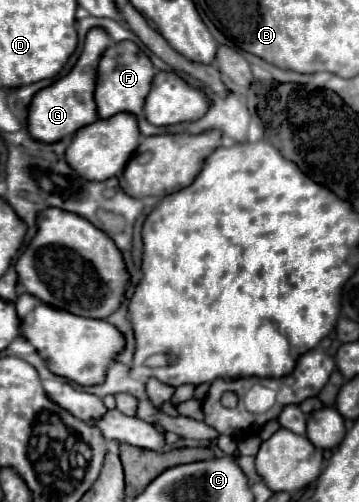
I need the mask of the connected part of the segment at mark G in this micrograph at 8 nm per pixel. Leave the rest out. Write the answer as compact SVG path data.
M93 28L89 30L85 44L83 44L83 52L77 60L77 64L73 66L73 70L63 76L61 80L53 82L51 86L39 90L27 110L27 132L35 142L43 142L43 144L53 144L63 140L65 136L73 136L79 128L93 124L95 118L95 100L93 100L93 90L95 90L95 62L99 62L99 54L103 54L103 50L109 44L109 36L105 34L105 30L101 28Z

